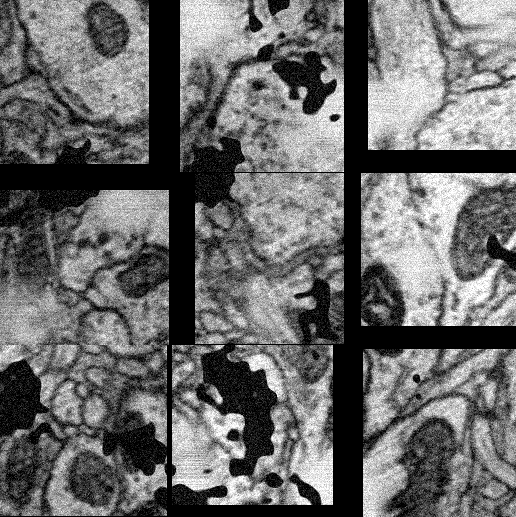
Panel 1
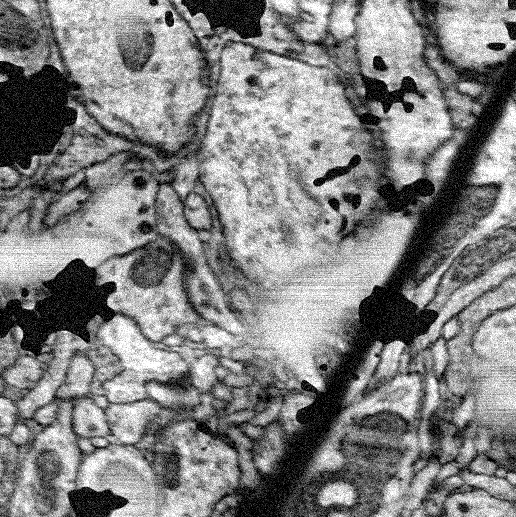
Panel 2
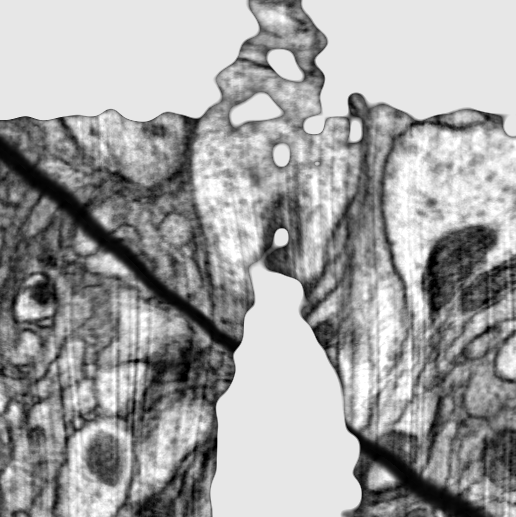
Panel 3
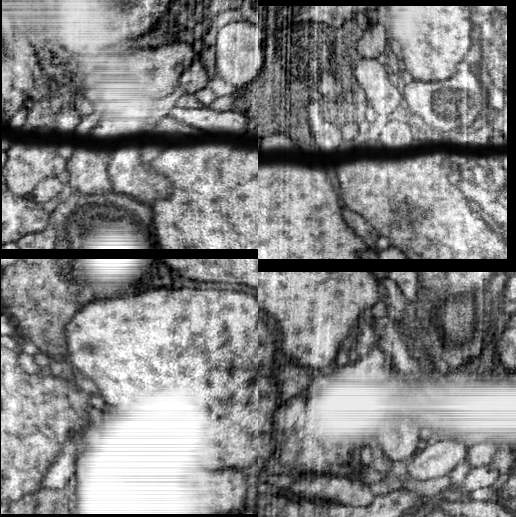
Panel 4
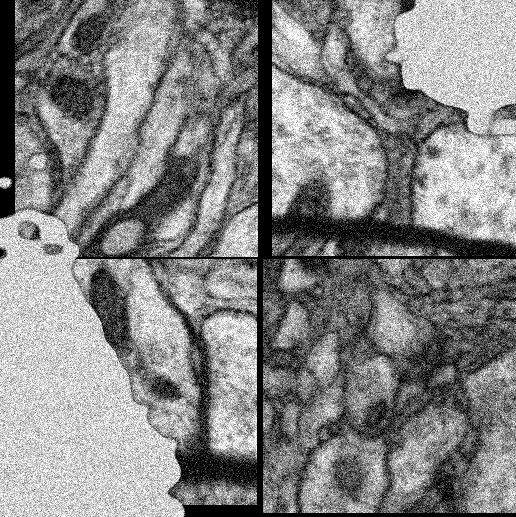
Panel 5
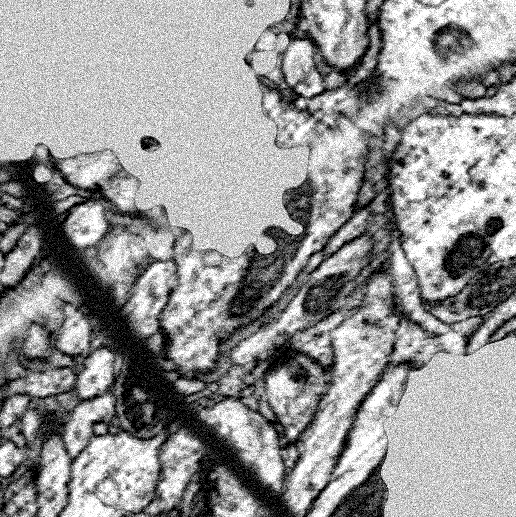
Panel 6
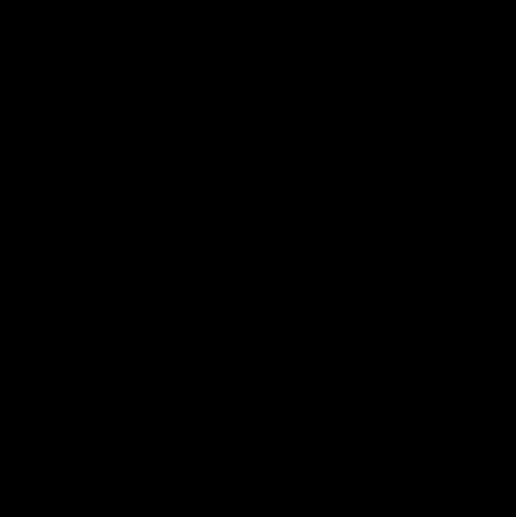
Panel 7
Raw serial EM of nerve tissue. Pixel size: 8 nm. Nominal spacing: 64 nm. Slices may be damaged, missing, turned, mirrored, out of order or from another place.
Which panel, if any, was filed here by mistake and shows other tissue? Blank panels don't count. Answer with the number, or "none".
4

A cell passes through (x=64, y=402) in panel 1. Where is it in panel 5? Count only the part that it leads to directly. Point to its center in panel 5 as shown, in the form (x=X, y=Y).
(x=327, y=408)

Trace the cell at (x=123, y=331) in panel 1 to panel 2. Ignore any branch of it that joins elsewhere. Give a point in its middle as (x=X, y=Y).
(x=142, y=363)

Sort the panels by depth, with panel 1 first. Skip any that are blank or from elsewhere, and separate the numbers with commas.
1, 2, 3, 5, 6

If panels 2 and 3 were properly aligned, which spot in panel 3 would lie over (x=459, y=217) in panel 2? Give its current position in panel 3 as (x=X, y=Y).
(x=467, y=253)

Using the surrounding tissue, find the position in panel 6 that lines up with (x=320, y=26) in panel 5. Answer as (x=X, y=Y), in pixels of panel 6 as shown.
(x=287, y=25)

